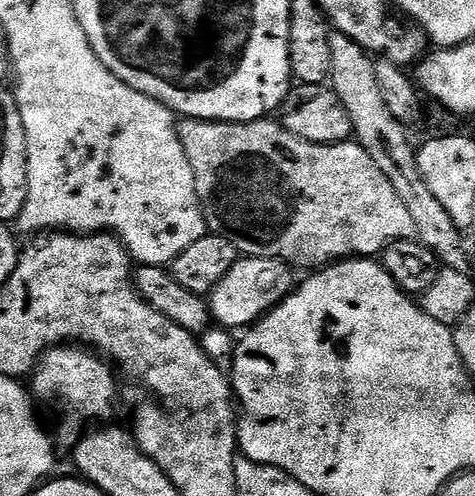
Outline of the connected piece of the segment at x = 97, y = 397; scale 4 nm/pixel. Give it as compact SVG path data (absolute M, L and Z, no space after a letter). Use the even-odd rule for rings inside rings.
M78 344L55 346L42 355L32 374L32 394L39 403L51 402L56 409L66 413L66 419L59 424L58 434L56 433L59 443L78 442L84 434L82 422L90 422L93 418L106 418L113 412L114 405L118 402L118 382L113 373L115 371L109 361Z

